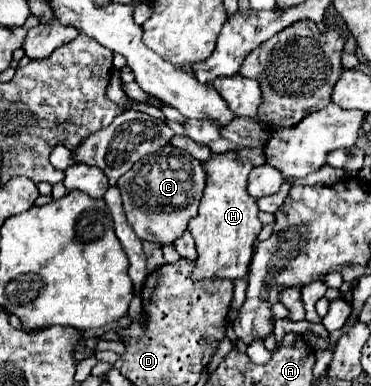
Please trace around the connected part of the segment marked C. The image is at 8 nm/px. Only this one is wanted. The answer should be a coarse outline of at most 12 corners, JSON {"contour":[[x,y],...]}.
{"contour":[[168,144],[118,188],[138,238],[184,236],[206,188],[202,162]]}

